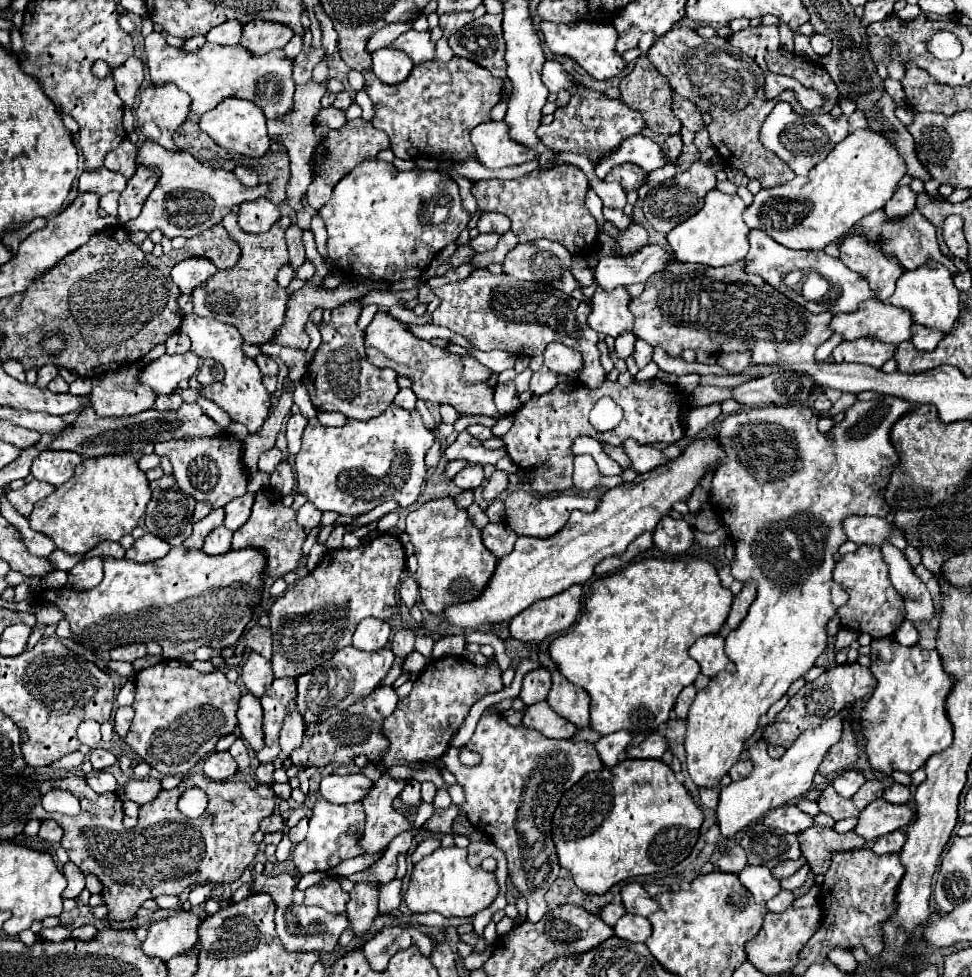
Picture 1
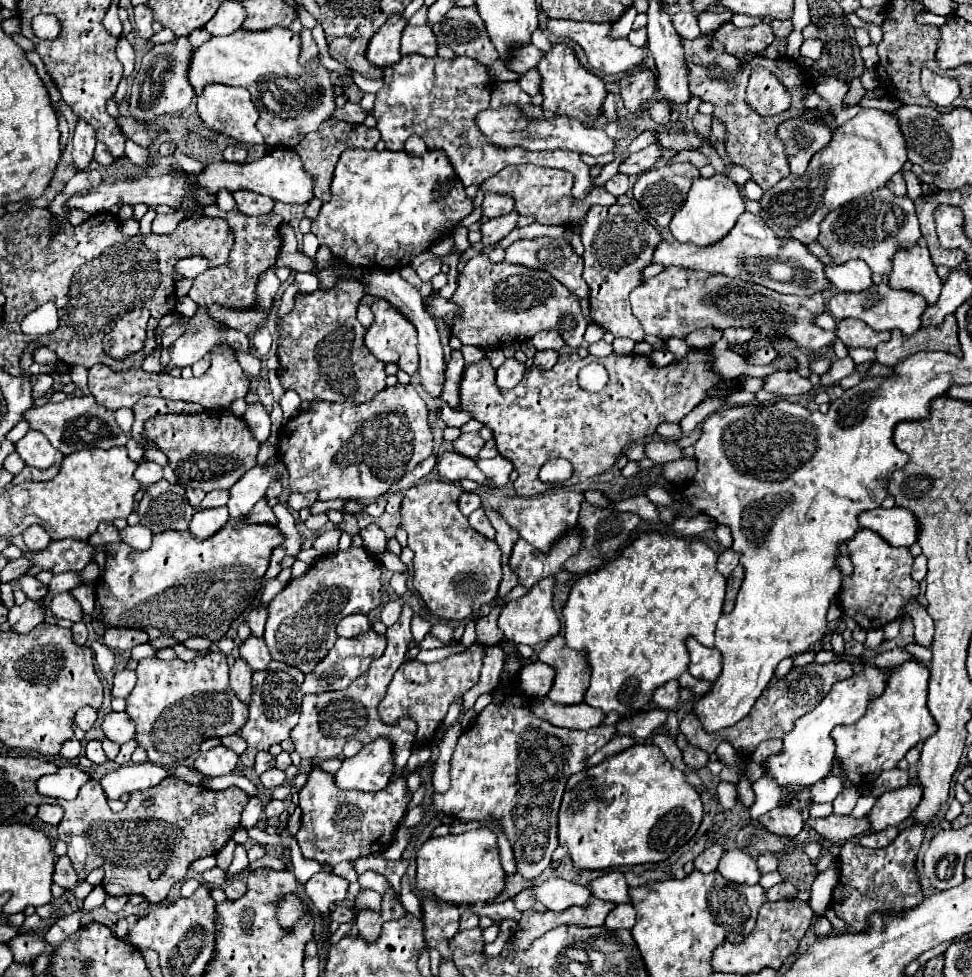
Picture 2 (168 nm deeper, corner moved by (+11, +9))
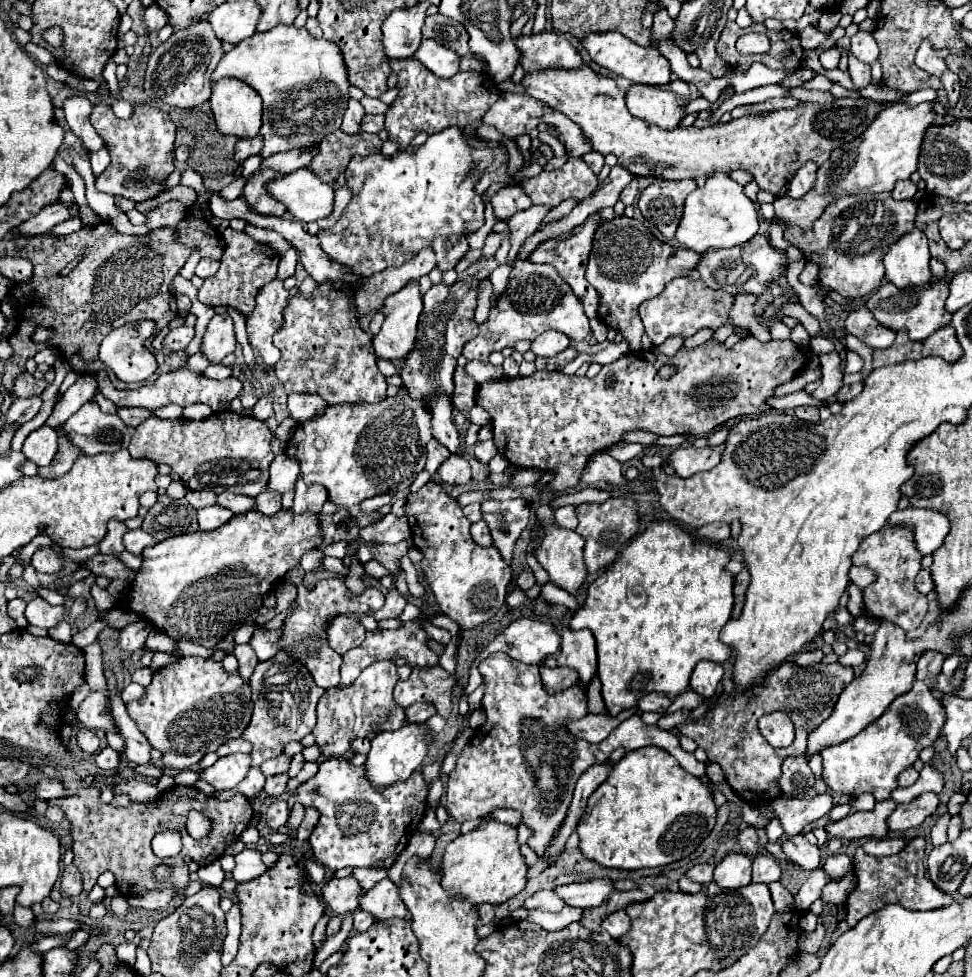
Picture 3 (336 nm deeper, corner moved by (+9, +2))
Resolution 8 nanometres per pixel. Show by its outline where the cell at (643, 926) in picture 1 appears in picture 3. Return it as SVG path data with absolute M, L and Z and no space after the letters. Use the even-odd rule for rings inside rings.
M614 911L606 915L606 919L602 921L602 929L608 931L614 939L620 939L630 929L630 917L624 911Z

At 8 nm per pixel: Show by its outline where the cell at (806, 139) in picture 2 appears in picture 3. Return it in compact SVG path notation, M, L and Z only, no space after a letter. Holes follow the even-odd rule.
M808 161L796 175L794 179L790 181L790 197L794 199L802 199L812 187L814 187L814 181L816 181L816 165L812 161Z

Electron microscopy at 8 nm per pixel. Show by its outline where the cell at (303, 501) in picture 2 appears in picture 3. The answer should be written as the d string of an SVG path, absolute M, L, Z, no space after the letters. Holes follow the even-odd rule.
M298 477L292 511L294 513L306 513L306 511L320 513L322 505L326 503L326 499L328 499L328 493L326 493L326 489L322 489L322 485L318 485L318 483L306 485L302 481L302 477Z

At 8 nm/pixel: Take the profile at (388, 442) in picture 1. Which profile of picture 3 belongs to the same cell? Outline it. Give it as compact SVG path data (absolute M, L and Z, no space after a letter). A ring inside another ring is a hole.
M400 387L396 397L386 397L380 403L342 403L330 405L326 413L318 419L300 423L288 441L288 455L296 457L302 469L302 479L312 485L320 483L328 489L330 501L338 507L352 507L368 497L382 493L404 493L424 469L426 463L426 443L432 439L430 413L422 401L410 399L404 387Z

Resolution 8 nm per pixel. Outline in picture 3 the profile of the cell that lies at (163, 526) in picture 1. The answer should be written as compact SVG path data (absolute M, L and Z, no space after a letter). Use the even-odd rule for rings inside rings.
M160 495L156 505L146 513L142 529L156 541L182 533L194 533L198 529L196 509L186 499L170 499L168 495Z

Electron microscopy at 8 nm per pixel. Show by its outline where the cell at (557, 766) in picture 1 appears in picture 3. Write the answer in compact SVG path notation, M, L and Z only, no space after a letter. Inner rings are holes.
M506 653L490 655L478 669L486 683L482 699L486 723L460 751L456 765L448 775L446 809L458 823L484 817L486 813L502 807L518 809L524 823L534 831L528 845L538 853L538 857L544 857L548 841L568 813L578 777L590 765L604 763L614 749L624 747L632 751L638 747L656 745L676 757L688 773L696 777L704 775L706 763L696 761L694 753L686 753L670 731L664 731L658 725L642 723L640 715L626 719L598 745L570 735L566 721L582 719L586 715L586 691L582 685L548 693L540 681L540 671L536 665L520 665L518 661L506 657Z

